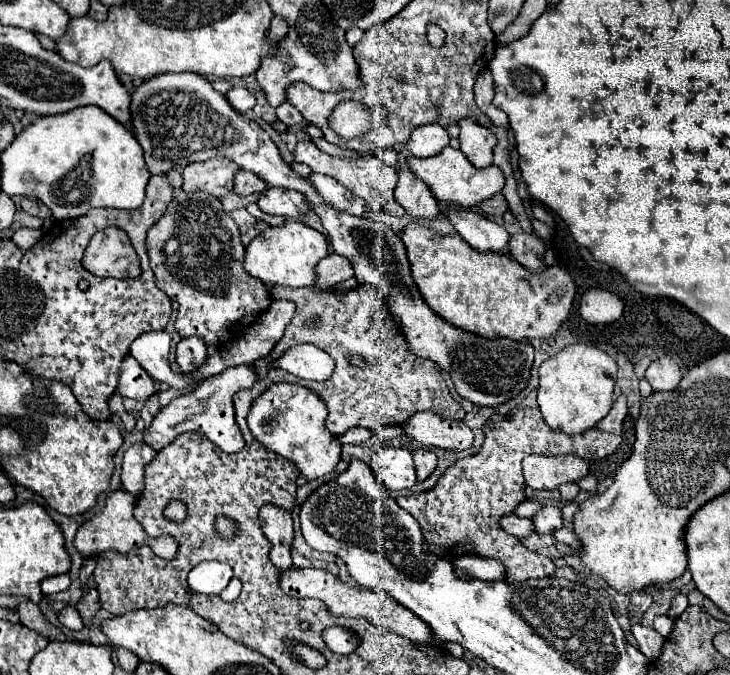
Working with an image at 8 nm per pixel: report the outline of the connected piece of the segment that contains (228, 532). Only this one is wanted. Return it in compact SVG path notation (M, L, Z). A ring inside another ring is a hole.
M227 516L215 518L215 534L221 536L223 540L233 540L237 536L237 532L239 532L239 526L231 518L227 518Z

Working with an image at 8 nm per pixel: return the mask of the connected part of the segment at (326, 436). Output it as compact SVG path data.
M275 384L253 400L247 424L257 442L293 462L299 474L311 482L333 472L341 460L341 442L327 430L325 418L327 406L315 392L299 384Z

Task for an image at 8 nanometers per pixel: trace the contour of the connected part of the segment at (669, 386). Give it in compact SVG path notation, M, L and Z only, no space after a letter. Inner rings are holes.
M663 356L655 362L651 362L651 366L647 368L645 378L649 380L653 390L657 390L657 392L675 390L681 382L681 370L669 356Z

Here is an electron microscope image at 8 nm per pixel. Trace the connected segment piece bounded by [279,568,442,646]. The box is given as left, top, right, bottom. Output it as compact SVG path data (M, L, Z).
M289 568L287 572L283 570L279 576L279 586L283 592L287 592L293 598L319 598L323 600L331 612L335 616L353 616L353 618L367 618L373 624L397 632L403 638L409 638L412 642L418 644L431 644L434 646L442 646L433 638L431 638L431 629L427 624L421 624L421 620L417 620L417 616L413 616L413 612L409 612L405 606L397 604L397 600L393 600L391 596L387 596L385 592L373 592L373 590L359 590L353 586L347 586L345 582L341 582L337 576L319 570L319 568Z

